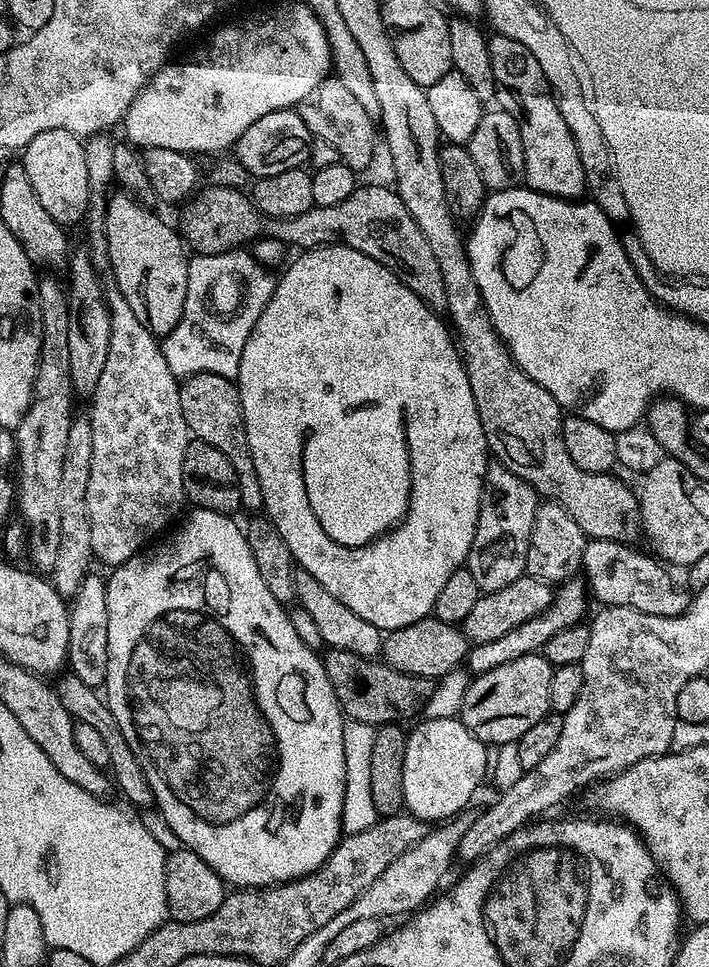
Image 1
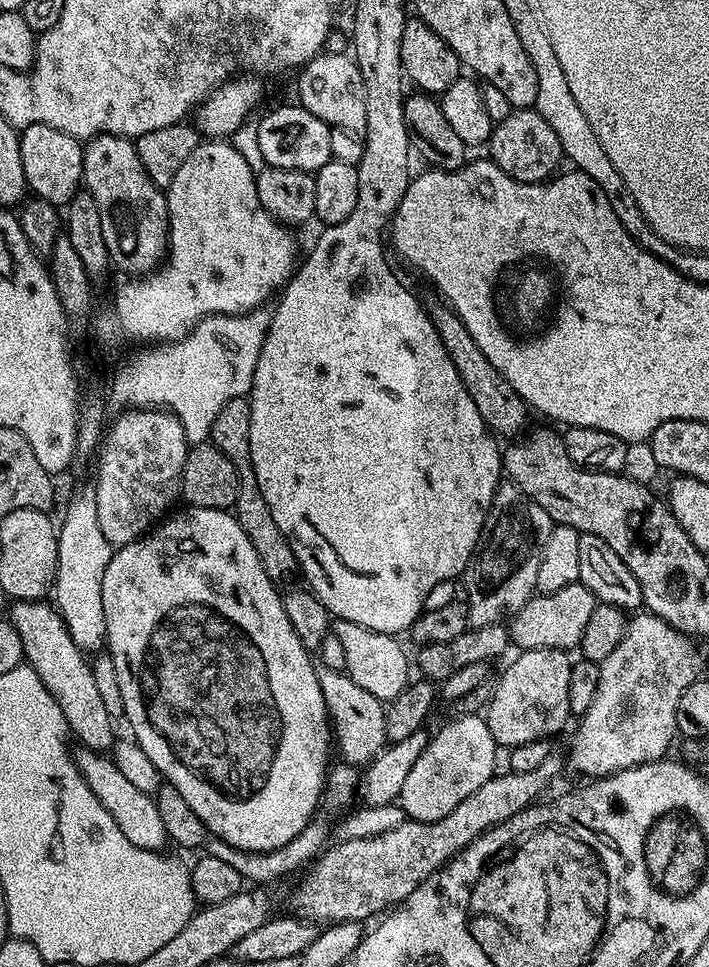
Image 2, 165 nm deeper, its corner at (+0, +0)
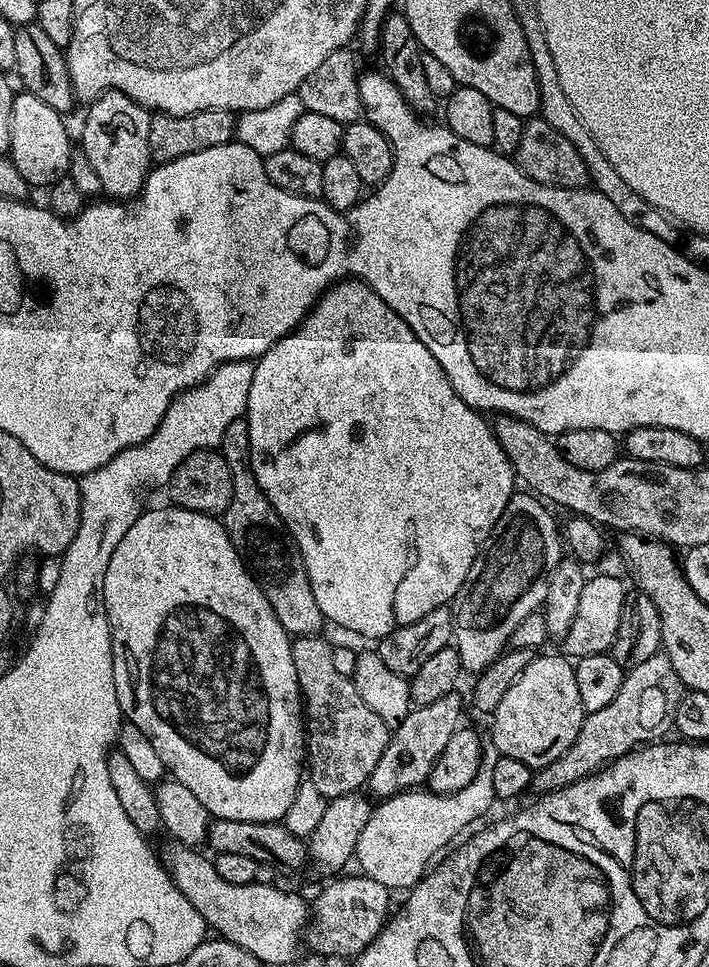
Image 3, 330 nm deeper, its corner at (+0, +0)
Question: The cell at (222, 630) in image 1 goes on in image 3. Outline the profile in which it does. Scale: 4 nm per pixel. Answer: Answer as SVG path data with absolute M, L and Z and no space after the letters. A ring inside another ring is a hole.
M175 506L167 507L152 508L149 512L148 509L141 511L140 517L134 522L134 526L130 526L130 530L126 530L126 534L122 534L122 542L118 542L118 546L114 546L114 554L110 554L110 566L106 566L106 574L104 575L104 605L108 615L110 638L112 639L114 686L118 694L118 702L126 709L127 719L150 740L151 745L154 746L164 763L167 775L173 780L182 782L182 786L188 787L193 792L194 798L198 798L198 802L202 802L202 806L206 806L209 817L218 820L233 820L234 822L283 821L286 810L290 810L290 802L294 802L294 794L298 790L302 779L302 769L306 764L306 717L302 711L302 697L300 695L300 687L298 686L298 674L294 674L292 640L287 630L282 626L282 622L278 622L278 618L274 618L274 610L270 610L270 602L266 602L266 594L262 594L259 582L248 571L248 567L244 565L244 559L240 557L238 550L230 542L223 523L215 516L198 514L194 510L186 510L185 508L177 508Z

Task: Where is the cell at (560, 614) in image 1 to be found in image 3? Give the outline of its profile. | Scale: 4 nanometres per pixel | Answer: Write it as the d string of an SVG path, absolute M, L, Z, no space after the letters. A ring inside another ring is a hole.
M455 691L443 695L430 705L413 707L406 718L402 718L399 726L391 729L386 750L382 750L382 758L378 758L378 766L374 766L374 774L366 785L373 797L392 797L427 785L428 776L434 770L434 762L438 762L438 754L446 750L446 742L450 742L450 738L454 738L462 726L460 711L464 704L460 701L460 695L459 691Z

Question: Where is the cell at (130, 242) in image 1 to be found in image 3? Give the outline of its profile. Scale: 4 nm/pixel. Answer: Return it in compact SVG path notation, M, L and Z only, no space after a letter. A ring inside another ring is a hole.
M106 91L87 105L84 129L80 132L78 146L90 158L90 166L98 174L98 182L112 198L132 198L144 186L154 161L150 154L150 122L153 113L134 98L121 92Z

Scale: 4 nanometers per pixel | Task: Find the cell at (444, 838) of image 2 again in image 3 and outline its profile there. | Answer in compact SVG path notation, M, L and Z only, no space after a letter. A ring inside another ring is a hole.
M663 651L646 658L642 666L627 669L618 698L614 698L614 702L604 709L585 715L582 730L578 730L578 738L570 750L566 750L562 758L550 762L550 766L539 769L533 775L532 788L540 794L556 792L600 771L605 764L611 764L619 756L659 741L663 732L673 731L678 702L682 702L685 691L684 683L678 678L678 670L674 670L670 658Z

